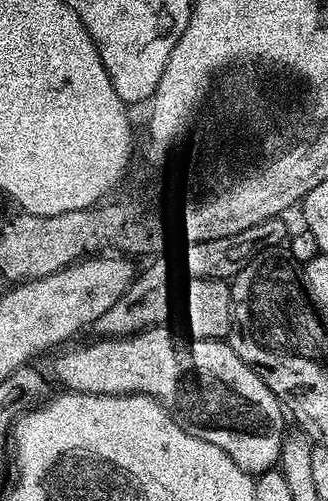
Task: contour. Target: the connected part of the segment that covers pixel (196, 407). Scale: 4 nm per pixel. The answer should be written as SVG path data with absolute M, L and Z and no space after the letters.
M159 326L132 336L94 338L91 344L75 343L70 346L75 348L59 351L50 368L55 378L67 384L65 387L72 392L83 392L89 396L151 396L184 431L196 438L204 438L204 442L212 442L212 446L220 446L220 450L224 450L236 466L251 474L271 471L282 459L282 444L288 431L287 413L282 401L272 394L261 375L243 362L235 345L233 348L226 344L230 342L225 339L195 340L185 335L177 336L168 329Z

